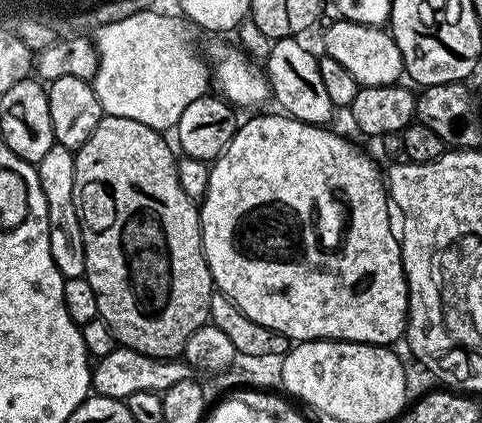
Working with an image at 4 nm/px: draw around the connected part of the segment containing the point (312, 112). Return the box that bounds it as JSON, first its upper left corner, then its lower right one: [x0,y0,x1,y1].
[263,38,335,126]

